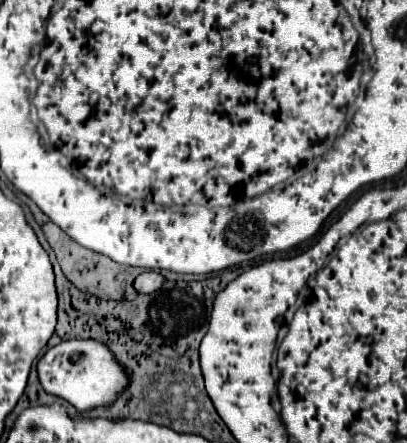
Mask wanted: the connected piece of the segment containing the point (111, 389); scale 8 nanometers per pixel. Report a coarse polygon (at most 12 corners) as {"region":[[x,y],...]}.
{"region":[[67,340],[37,364],[39,382],[77,414],[113,406],[129,386],[99,340]]}

